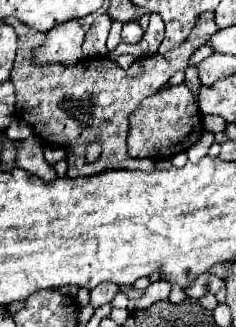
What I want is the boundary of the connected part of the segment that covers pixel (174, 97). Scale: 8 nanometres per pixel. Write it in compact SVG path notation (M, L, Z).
M186 84L172 86L146 98L142 102L142 108L136 108L136 112L132 112L130 134L128 134L128 154L132 158L152 158L152 160L172 158L174 154L188 150L196 142L186 138L192 138L192 136L198 138L200 134L202 134L200 110L196 106L192 92L188 90Z

